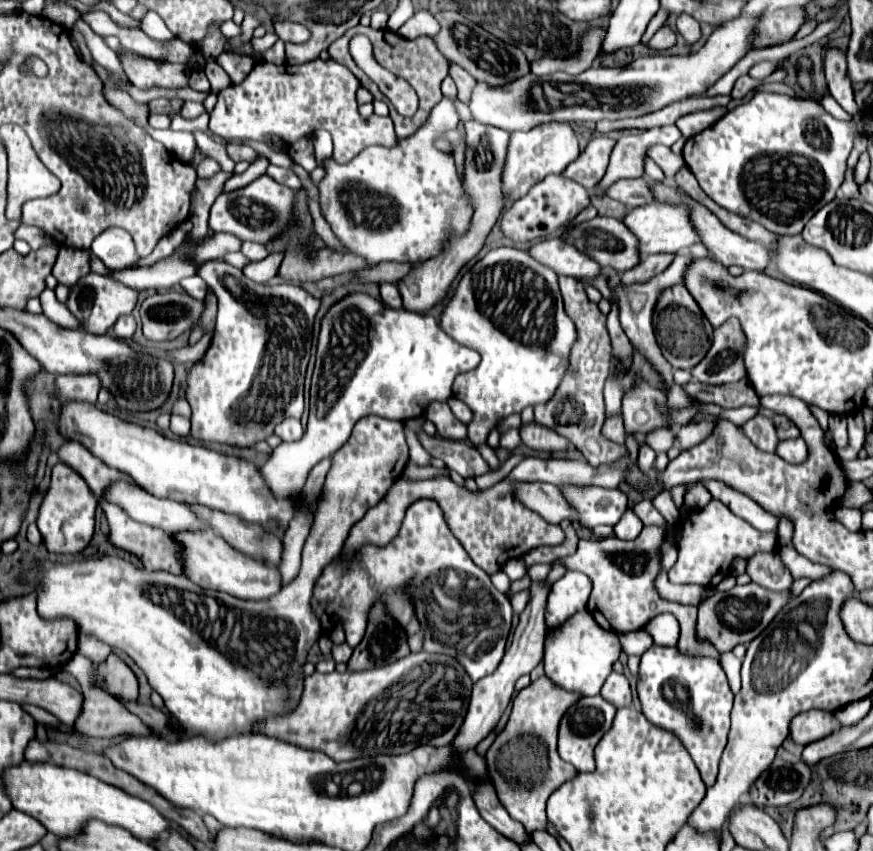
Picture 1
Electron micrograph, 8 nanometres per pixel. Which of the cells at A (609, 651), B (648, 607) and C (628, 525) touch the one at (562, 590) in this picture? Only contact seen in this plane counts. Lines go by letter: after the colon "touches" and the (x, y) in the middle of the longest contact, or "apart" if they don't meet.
A: touches (566, 619)
B: touches (590, 582)
C: apart

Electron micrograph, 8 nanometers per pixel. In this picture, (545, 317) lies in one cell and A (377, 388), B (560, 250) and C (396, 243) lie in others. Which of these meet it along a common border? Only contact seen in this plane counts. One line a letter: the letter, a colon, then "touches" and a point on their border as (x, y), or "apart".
A: touches (463, 345)
B: touches (542, 263)
C: apart

